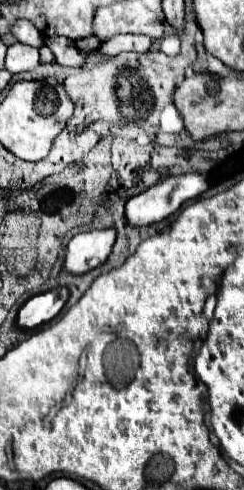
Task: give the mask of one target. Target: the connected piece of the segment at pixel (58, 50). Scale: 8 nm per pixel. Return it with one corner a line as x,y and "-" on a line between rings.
46,37
44,43
52,49
54,59
64,67
80,67
84,63
84,53
76,49
74,41
68,37

